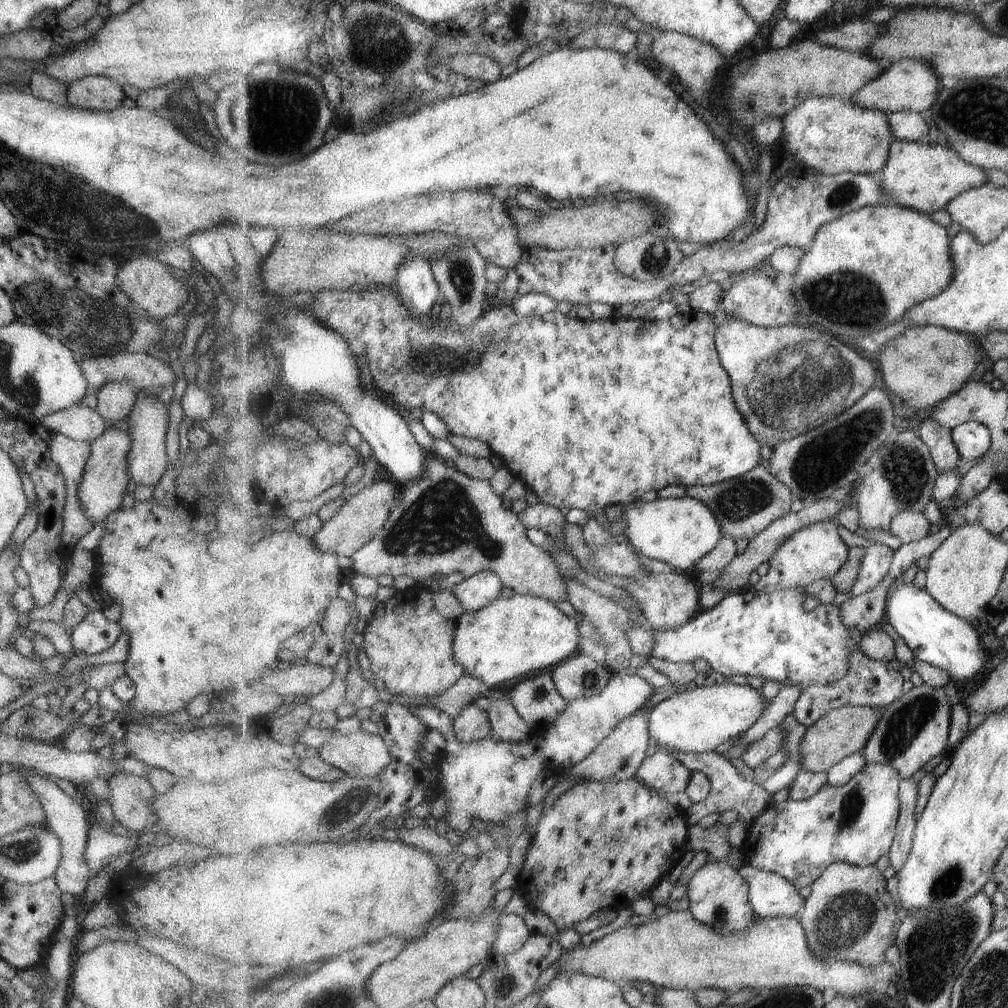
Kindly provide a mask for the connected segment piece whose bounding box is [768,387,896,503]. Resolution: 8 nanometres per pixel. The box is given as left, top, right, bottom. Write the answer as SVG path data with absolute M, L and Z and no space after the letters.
M874 387L835 420L829 420L808 434L775 446L768 460L768 472L791 490L794 500L800 501L817 503L830 498L847 484L856 486L871 456L885 446L885 442L895 442L895 414L890 396L885 391Z

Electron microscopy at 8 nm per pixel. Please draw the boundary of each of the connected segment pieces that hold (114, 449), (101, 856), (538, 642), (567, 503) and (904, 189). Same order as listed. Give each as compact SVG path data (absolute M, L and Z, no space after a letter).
M105 428L103 435L89 443L90 454L81 476L81 482L77 484L76 497L78 506L81 506L87 520L93 525L102 522L111 512L119 509L121 500L125 494L125 486L128 480L125 476L125 458L130 448L130 433L121 428Z
M90 821L85 849L83 858L87 862L87 867L91 873L98 872L109 865L111 858L117 858L125 852L136 853L137 835L125 838L119 834L105 832L97 823Z
M514 594L511 598L499 598L489 607L479 612L463 613L458 619L456 629L455 660L465 668L471 677L483 680L488 689L497 690L499 686L523 678L533 672L552 669L578 654L577 644L581 638L580 620L564 614L549 600Z
M389 287L362 288L360 292L351 290L331 292L323 290L315 294L312 304L306 306L323 324L339 332L348 341L356 364L363 366L367 360L373 385L385 393L393 395L407 411L418 408L424 414L431 412L437 414L454 435L460 435L473 440L485 442L494 454L497 454L506 464L511 473L530 487L540 500L549 506L561 510L601 510L606 506L620 504L625 508L633 502L640 500L647 492L659 492L672 485L682 486L711 486L721 482L734 480L739 476L749 474L761 462L761 444L753 436L745 416L739 412L733 397L732 381L721 363L716 346L715 316L690 310L685 314L676 314L669 320L649 322L649 320L632 320L629 317L620 319L603 319L587 322L569 318L565 312L559 310L549 312L545 316L531 316L521 318L515 314L512 306L488 307L477 320L475 328L467 332L457 332L448 318L443 316L438 320L415 320L404 304L399 300L398 292L391 292Z
M895 139L891 144L889 162L883 171L881 186L885 198L891 196L895 205L930 216L934 212L946 210L961 194L987 183L985 170L962 160L960 154L948 144L919 144Z

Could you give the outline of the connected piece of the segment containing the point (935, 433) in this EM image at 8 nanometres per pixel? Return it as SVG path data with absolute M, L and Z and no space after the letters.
M930 417L920 424L919 436L929 446L939 474L957 470L962 457L955 446L951 429L943 428L937 420Z

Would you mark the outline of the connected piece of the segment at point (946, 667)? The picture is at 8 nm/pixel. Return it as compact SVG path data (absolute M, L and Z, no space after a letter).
M897 582L897 586L891 588L887 598L886 615L889 624L913 653L914 660L941 668L949 674L952 681L966 684L983 671L986 664L990 666L987 648L983 647L975 628L972 628L969 622L948 612L926 589L919 588L915 582Z

